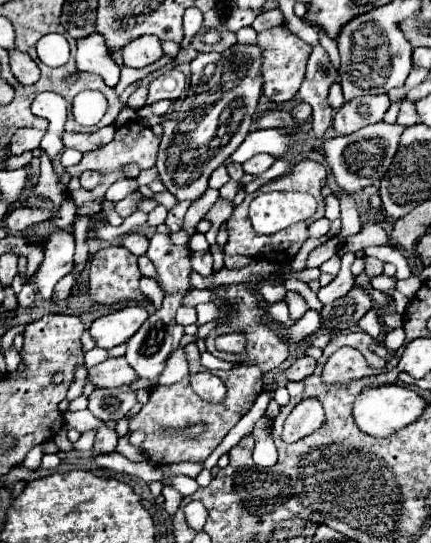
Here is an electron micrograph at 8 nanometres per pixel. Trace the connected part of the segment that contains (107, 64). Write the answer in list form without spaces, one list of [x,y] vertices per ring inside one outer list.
[[[98,32],[77,41],[76,66],[81,72],[100,74],[106,86],[114,88],[120,80],[120,68],[114,64],[112,56],[104,46],[104,38]]]

